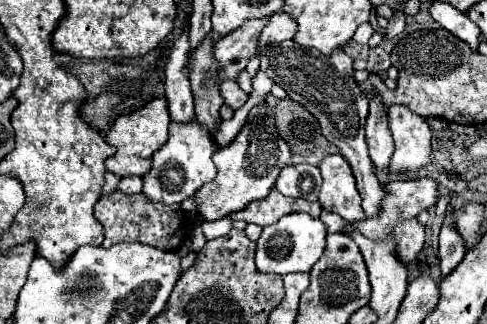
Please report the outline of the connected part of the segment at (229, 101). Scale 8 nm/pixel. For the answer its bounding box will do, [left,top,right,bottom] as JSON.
[220,81,248,111]

